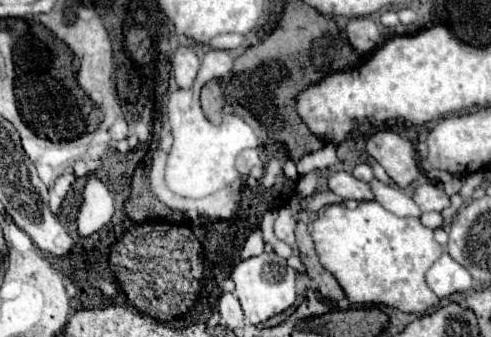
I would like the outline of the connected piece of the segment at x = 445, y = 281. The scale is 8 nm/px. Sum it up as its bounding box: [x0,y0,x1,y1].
[427,253,473,297]

